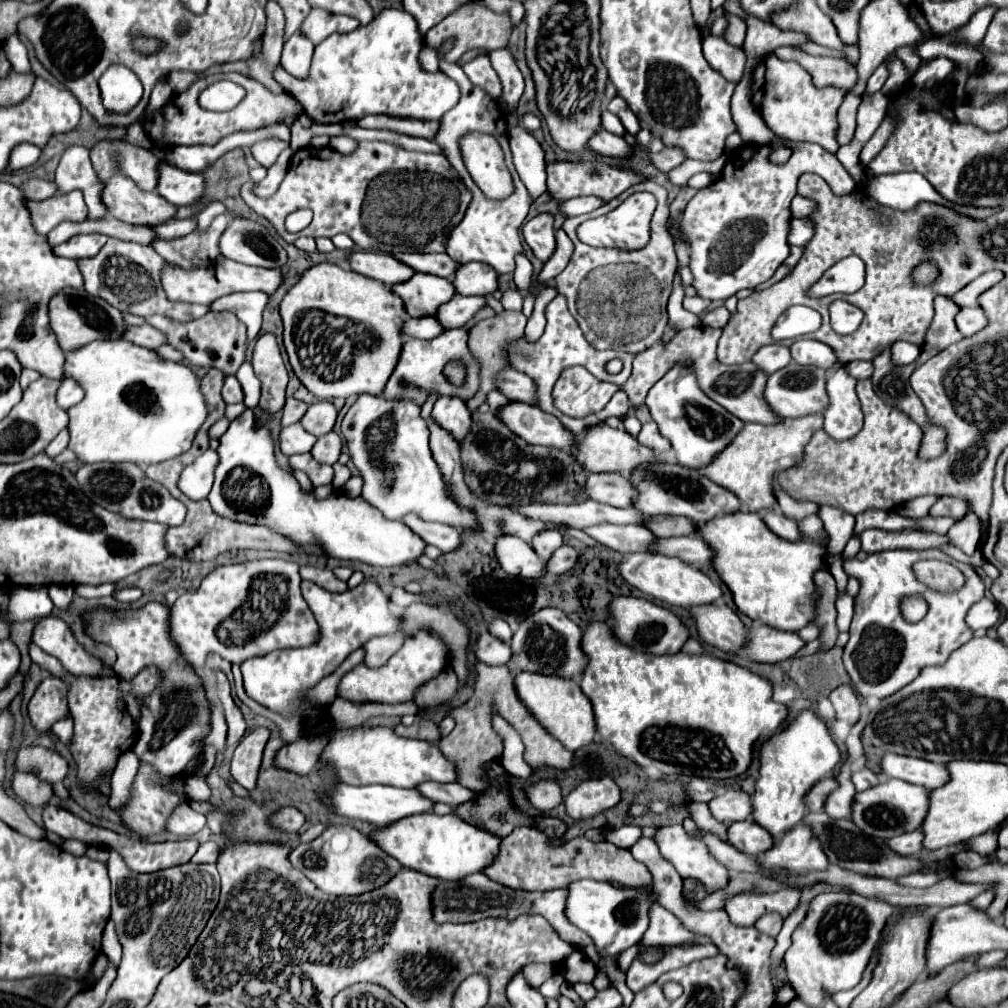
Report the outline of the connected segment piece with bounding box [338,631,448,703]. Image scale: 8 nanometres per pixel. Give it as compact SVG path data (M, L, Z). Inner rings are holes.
M418 631L414 635L414 641L408 639L408 645L404 645L400 651L396 651L390 661L380 669L368 669L366 665L358 665L352 669L338 685L338 695L356 703L364 701L384 701L384 703L400 703L414 697L414 691L424 681L438 675L440 669L448 665L448 653L446 645L428 631Z

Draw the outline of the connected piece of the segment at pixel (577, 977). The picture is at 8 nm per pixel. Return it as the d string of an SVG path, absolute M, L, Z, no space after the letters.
M582 953L568 955L568 959L564 959L564 963L560 965L560 975L570 983L578 983L578 981L590 983L594 979L594 973L596 967Z

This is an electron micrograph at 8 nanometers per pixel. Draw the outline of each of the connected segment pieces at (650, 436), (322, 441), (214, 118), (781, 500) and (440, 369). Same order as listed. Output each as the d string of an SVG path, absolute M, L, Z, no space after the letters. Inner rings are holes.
M654 421L642 425L642 431L640 431L640 435L638 435L638 441L640 441L644 447L652 449L652 453L660 453L660 455L664 455L664 453L668 453L668 451L672 449L672 445L668 445L668 439L660 435L658 425L656 425Z
M330 431L330 433L322 435L322 437L316 441L316 445L312 447L310 453L314 455L314 459L316 459L318 463L334 465L334 463L338 461L338 457L340 457L340 449L342 449L340 437L338 437L334 431Z
M236 73L236 83L242 85L246 89L244 101L240 105L236 105L236 109L232 109L230 113L212 113L200 107L198 103L198 93L202 89L202 85L206 85L208 79L200 79L194 85L190 85L190 89L182 95L176 95L168 107L164 111L152 113L146 121L144 121L144 129L150 135L150 139L158 139L166 135L166 141L172 145L216 145L220 139L224 139L230 133L236 131L256 131L262 127L272 127L272 125L280 125L284 123L286 117L298 117L302 113L302 107L290 97L290 95L272 95L268 93L266 87L262 87L258 81L238 75Z
M776 483L776 497L778 497L778 509L792 521L802 521L804 517L818 515L818 511L820 511L820 505L816 505L816 503L790 499L786 493L782 493L778 483Z
M484 307L480 309L480 313L476 313L476 317L472 317L470 323L458 327L458 329L452 329L452 331L444 331L440 337L434 337L430 341L420 341L420 339L404 339L402 343L402 353L400 353L400 359L398 359L398 365L394 367L386 387L384 387L384 397L386 399L414 399L418 405L422 405L428 397L428 393L438 391L440 395L458 395L460 399L468 399L476 393L478 389L478 373L474 369L470 369L470 361L472 361L472 355L470 351L466 349L466 339L468 339L468 329L480 321L480 319L486 319L486 317L492 317L496 315L490 307ZM450 361L462 361L466 365L466 379L462 385L454 385L448 381L448 377L444 375L444 367L450 363Z

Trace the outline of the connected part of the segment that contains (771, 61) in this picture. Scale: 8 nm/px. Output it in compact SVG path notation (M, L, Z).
M774 53L762 57L762 61L752 69L752 105L760 111L766 127L780 137L790 141L814 141L836 153L836 111L844 99L844 89L824 87L818 89L812 85L808 71L804 71L794 61L782 61Z

